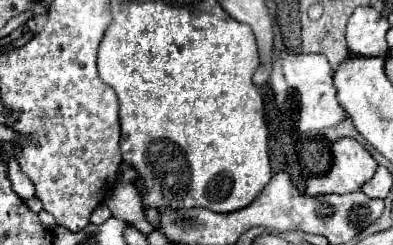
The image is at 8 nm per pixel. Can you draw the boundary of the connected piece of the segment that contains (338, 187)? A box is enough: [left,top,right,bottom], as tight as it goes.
[306,137,376,197]

